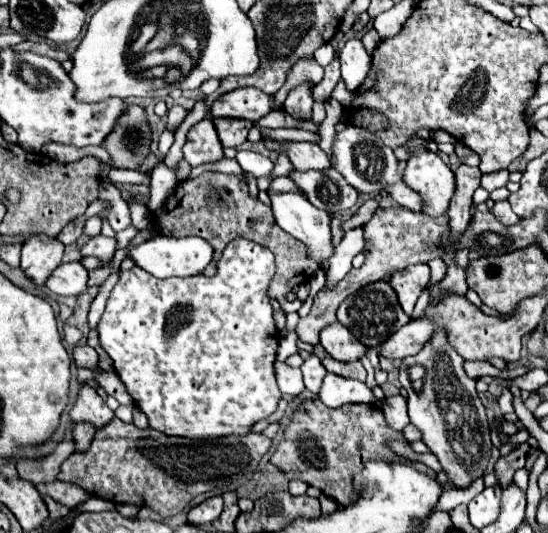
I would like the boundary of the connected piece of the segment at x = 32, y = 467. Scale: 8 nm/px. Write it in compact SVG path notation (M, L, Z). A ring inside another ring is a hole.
M70 421L64 439L58 441L56 449L50 455L42 457L42 459L18 459L18 463L16 463L18 475L22 479L26 479L26 481L32 481L34 485L54 481L58 471L60 471L60 465L68 459L68 455L76 447L76 443L72 439L72 429L74 429L74 423Z

